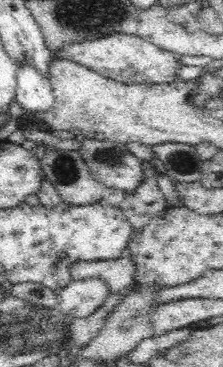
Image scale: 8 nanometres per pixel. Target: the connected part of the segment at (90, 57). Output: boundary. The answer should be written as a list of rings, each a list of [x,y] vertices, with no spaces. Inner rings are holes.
[[[111,33],[105,37],[67,43],[63,49],[57,49],[54,56],[79,63],[95,73],[125,85],[171,84],[177,81],[178,71],[182,66],[179,64],[178,54],[126,33]]]

